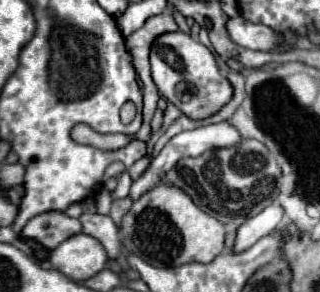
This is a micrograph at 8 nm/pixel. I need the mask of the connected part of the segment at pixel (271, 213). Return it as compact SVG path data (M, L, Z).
M273 202L271 206L267 206L265 210L261 210L257 216L245 220L239 228L237 228L237 240L233 250L241 252L247 250L249 246L253 246L259 238L267 236L269 232L273 232L281 222L285 220L285 210L281 204Z

